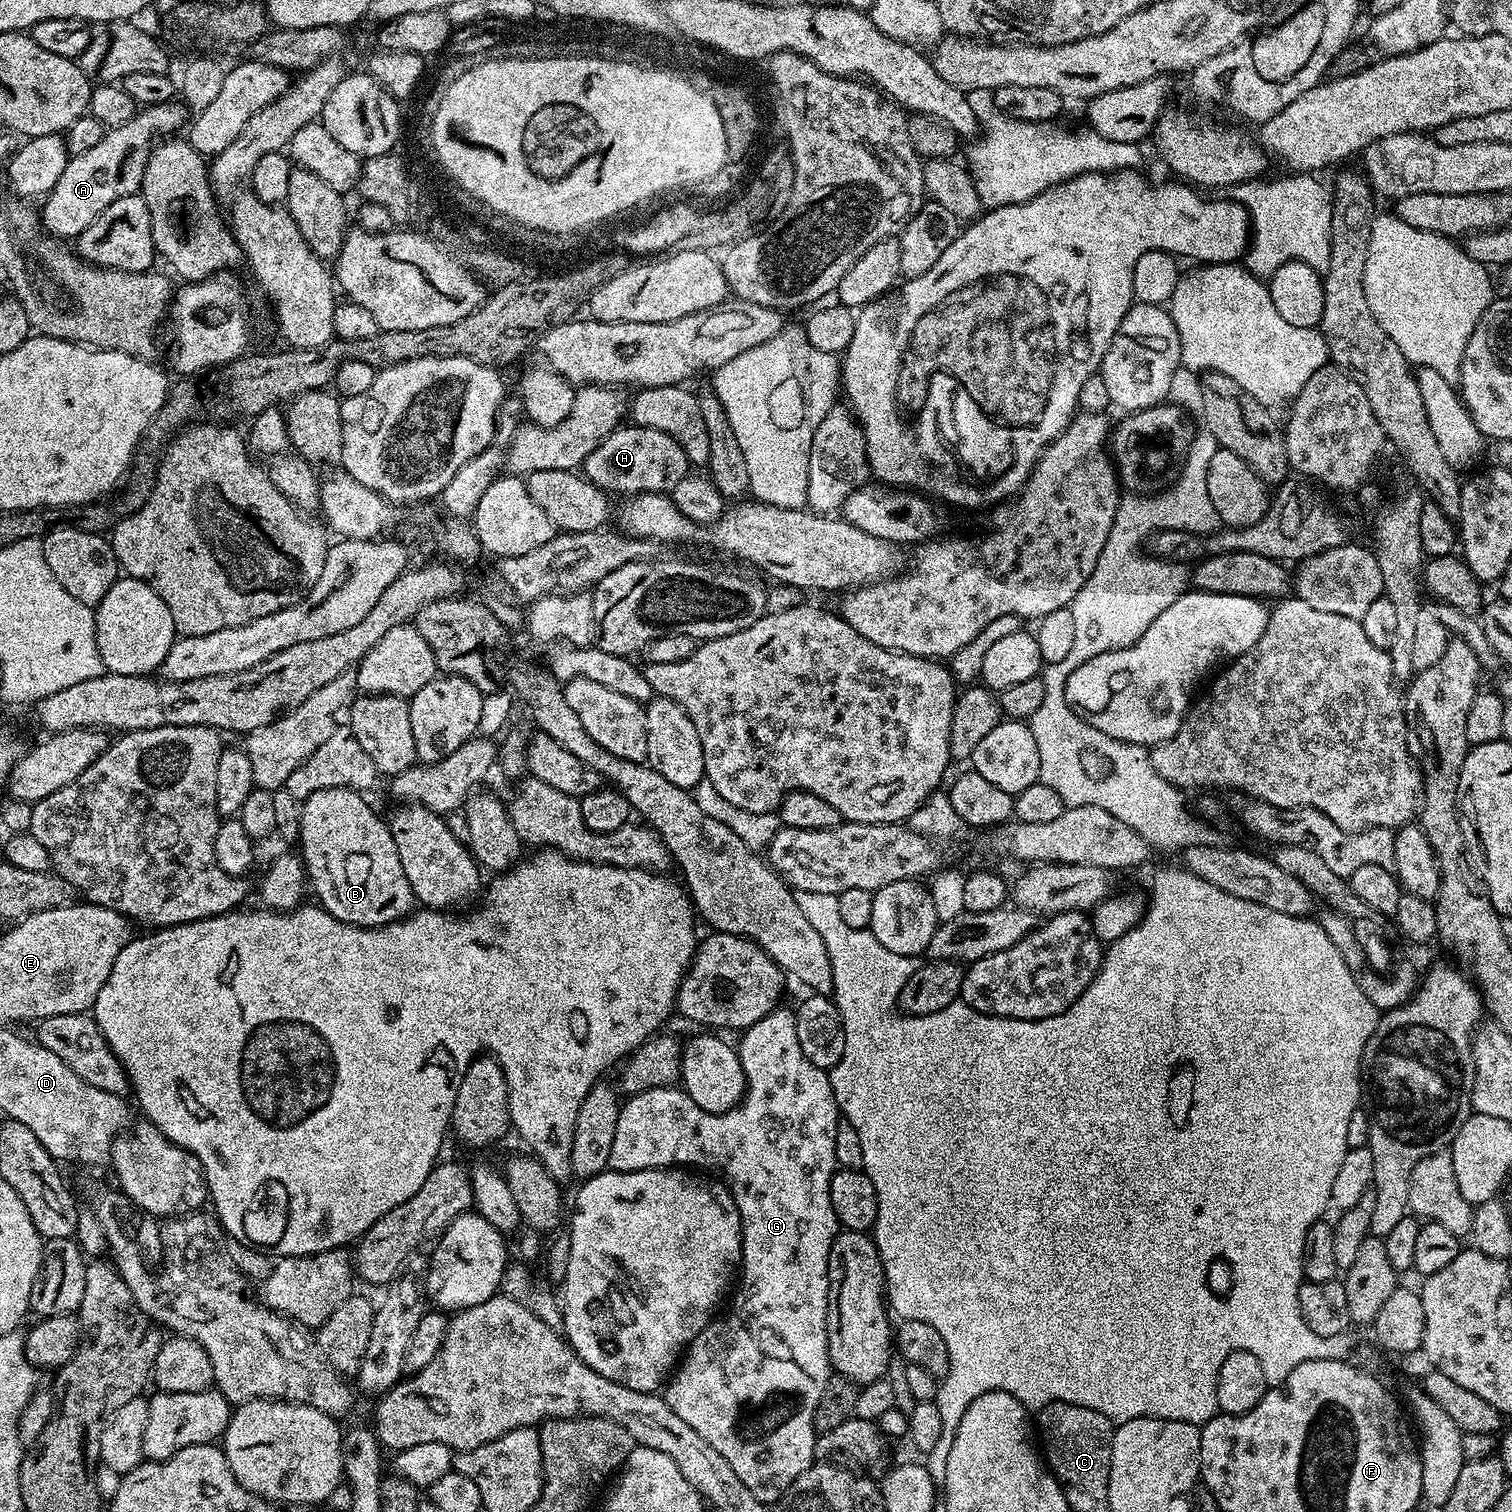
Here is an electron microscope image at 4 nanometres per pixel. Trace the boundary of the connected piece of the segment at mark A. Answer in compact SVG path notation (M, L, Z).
M180 102L141 107L124 125L108 128L102 142L86 150L86 154L71 157L54 190L43 197L44 209L41 207L38 212L43 231L57 238L75 238L86 230L86 226L90 226L90 222L94 222L94 218L98 218L102 210L106 210L106 206L110 206L110 202L137 195L148 156L158 138L179 133L176 131L185 127L188 115L189 109Z

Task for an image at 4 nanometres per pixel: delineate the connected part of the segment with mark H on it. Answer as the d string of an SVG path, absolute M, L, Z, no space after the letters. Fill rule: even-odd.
M624 424L611 432L594 451L587 456L582 465L585 477L609 494L617 492L620 498L638 496L642 492L671 493L674 486L686 475L689 475L691 464L685 456L685 451L678 446L676 440L662 430L653 427L638 427L633 424Z

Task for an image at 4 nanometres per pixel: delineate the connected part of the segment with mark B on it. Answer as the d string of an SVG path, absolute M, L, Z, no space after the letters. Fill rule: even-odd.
M331 788L330 790L318 790L310 794L300 804L300 836L298 852L304 861L304 870L310 892L317 896L319 907L326 909L334 918L338 918L347 924L353 924L359 928L380 928L383 924L393 924L396 920L402 920L409 915L414 908L414 897L410 890L410 882L406 882L406 874L402 874L402 862L398 859L398 846L394 846L394 834L389 821L384 820L363 800L361 793L355 788Z

